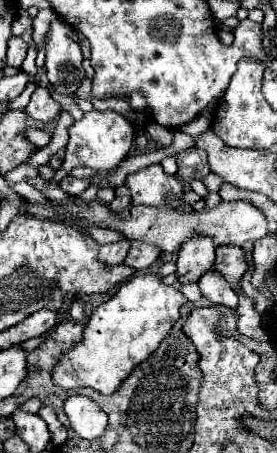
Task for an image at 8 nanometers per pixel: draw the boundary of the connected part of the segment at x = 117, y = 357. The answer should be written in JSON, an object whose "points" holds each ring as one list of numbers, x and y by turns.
{"points":[[155,272,139,274,119,286,113,298,93,310,81,344,59,358,53,380,61,388,95,388,101,394,113,394,127,378,133,366,147,360,161,340,179,320,179,308,187,298,175,288,163,284]]}

